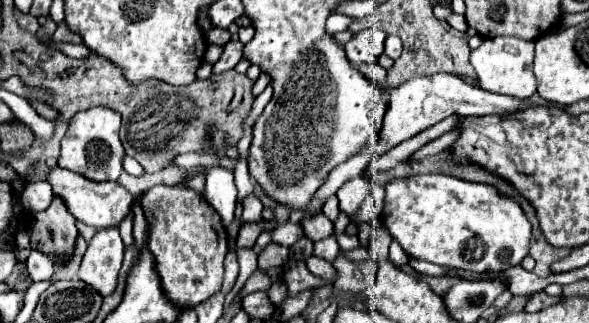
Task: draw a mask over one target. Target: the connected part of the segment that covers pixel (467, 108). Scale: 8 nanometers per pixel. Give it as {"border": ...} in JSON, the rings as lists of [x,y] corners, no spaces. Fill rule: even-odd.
{"border":[[[438,73],[438,75],[432,75],[432,77],[416,77],[416,79],[410,79],[406,81],[404,85],[396,87],[396,89],[390,89],[390,105],[388,105],[388,111],[386,111],[386,117],[384,117],[384,127],[380,131],[380,137],[376,139],[376,145],[366,145],[360,153],[352,155],[348,161],[336,165],[336,169],[332,169],[332,173],[328,173],[328,179],[326,183],[314,193],[310,205],[306,207],[306,215],[302,219],[312,219],[320,213],[324,201],[334,195],[342,183],[346,183],[348,179],[354,179],[358,175],[364,173],[366,165],[384,155],[386,151],[390,151],[392,147],[396,147],[398,143],[418,135],[420,131],[436,125],[438,121],[450,117],[450,115],[464,115],[464,117],[484,117],[484,115],[512,115],[512,113],[518,113],[518,111],[524,111],[524,109],[532,109],[532,107],[538,107],[536,103],[532,103],[530,99],[514,99],[514,97],[504,97],[504,95],[498,95],[498,93],[488,93],[484,89],[480,89],[478,85],[472,85],[468,81],[462,81],[460,77],[456,75],[448,75],[448,73]]]}

